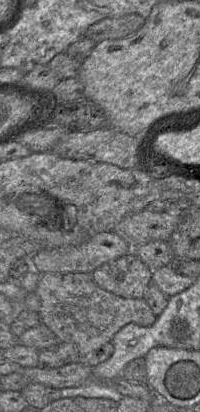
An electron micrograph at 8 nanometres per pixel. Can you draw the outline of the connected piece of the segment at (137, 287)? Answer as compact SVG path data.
M131 251L95 269L91 277L100 288L117 296L143 298L152 274L153 270Z

